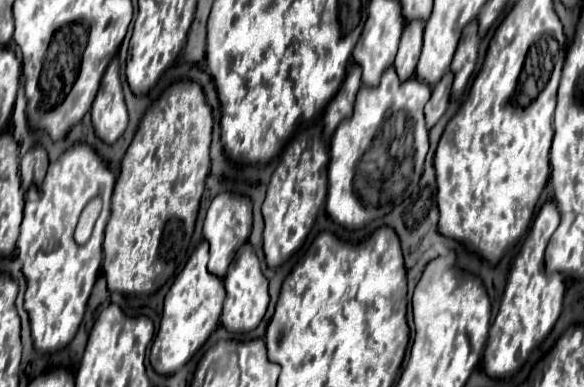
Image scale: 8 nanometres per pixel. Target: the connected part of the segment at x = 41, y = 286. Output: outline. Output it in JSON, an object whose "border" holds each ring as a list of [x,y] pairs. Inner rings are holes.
{"border":[[[74,143],[54,163],[50,163],[42,185],[30,185],[26,193],[24,219],[18,237],[18,259],[26,275],[28,289],[24,309],[30,317],[32,339],[36,351],[52,353],[66,347],[82,323],[86,301],[96,283],[102,265],[104,227],[110,217],[110,195],[116,177],[102,157],[86,143]],[[92,197],[102,197],[104,207],[86,245],[78,245],[72,237],[78,215]]]}

